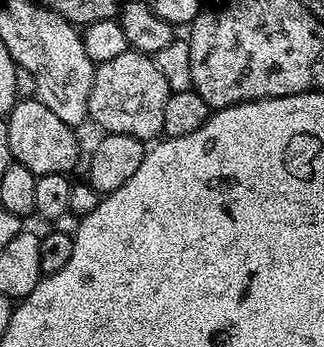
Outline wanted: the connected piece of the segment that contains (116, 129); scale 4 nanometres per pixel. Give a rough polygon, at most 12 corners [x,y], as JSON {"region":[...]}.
{"region":[[153,57],[96,65],[91,123],[152,142],[170,91]]}

